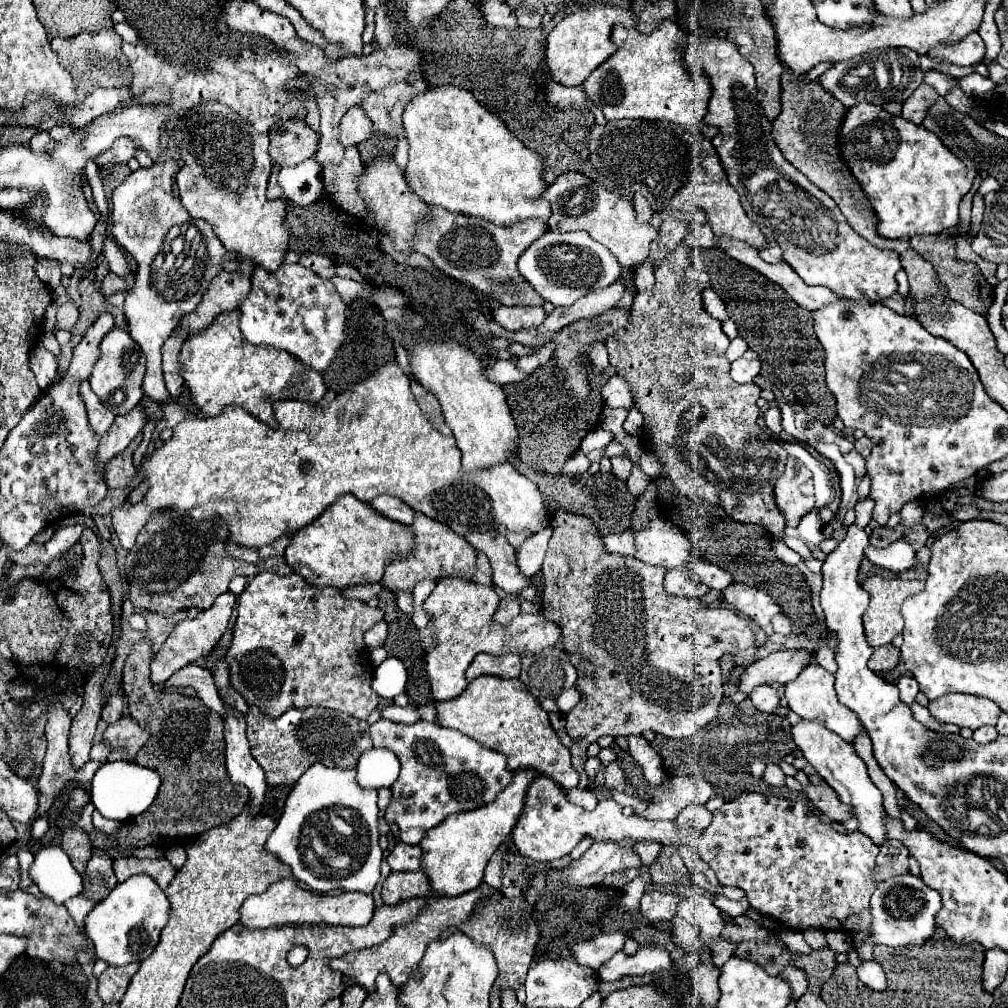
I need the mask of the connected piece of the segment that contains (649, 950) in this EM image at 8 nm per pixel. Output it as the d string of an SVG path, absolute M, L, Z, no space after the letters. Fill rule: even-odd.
M640 945L636 955L626 955L624 951L618 951L612 959L600 965L598 975L602 981L616 981L624 975L648 975L658 971L670 971L672 963L674 961L666 949L656 945Z

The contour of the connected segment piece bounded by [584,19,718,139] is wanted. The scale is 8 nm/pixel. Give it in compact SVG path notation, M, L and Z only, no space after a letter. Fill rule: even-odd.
M664 21L650 35L638 29L624 29L616 25L612 29L612 41L618 51L604 65L600 65L584 81L586 95L590 101L602 109L608 121L616 119L666 119L686 129L698 129L708 139L718 135L716 127L704 123L706 107L712 95L712 83L708 77L694 77L684 65L684 33L674 21Z

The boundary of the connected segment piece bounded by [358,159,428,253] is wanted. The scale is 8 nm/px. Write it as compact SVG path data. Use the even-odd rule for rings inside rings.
M376 159L370 167L364 169L358 189L364 197L364 203L374 211L376 225L384 227L382 233L386 233L394 239L394 245L398 251L410 253L410 239L414 235L416 221L420 215L424 215L428 211L428 205L424 205L424 201L420 201L420 197L416 197L416 193L412 193L412 189L408 187L408 183L402 177L402 171L398 169L398 165L392 159L390 161Z

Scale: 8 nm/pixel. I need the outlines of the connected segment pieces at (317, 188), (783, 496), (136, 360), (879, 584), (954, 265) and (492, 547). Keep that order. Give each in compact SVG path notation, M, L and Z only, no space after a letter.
M308 159L296 167L280 167L278 183L284 189L284 199L296 205L310 205L322 193L320 165Z
M788 459L784 473L778 477L778 481L774 485L776 507L784 515L788 527L796 527L800 517L814 509L814 501L816 501L814 495L802 495L800 493L794 475L796 475L794 473L794 461Z
M112 329L100 345L100 359L96 361L92 375L90 375L90 385L94 389L94 393L100 397L100 401L112 409L114 415L122 415L122 413L130 413L144 397L142 393L142 377L146 371L146 361L144 361L144 353L142 349L132 341L128 331L122 329Z
M868 577L862 587L870 593L870 605L864 613L864 631L866 631L866 639L870 643L870 647L878 649L878 647L884 647L884 645L890 645L892 639L902 631L904 627L904 621L902 621L902 615L900 615L900 607L902 603L920 593L924 589L924 581L918 581L918 579L912 579L912 581L904 581L904 579L886 579L886 577Z
M912 237L910 239L912 249L916 249L926 261L930 261L940 277L940 281L948 287L948 295L962 303L964 307L970 307L978 313L986 313L988 307L994 303L994 289L986 283L984 275L980 273L980 269L974 263L964 263L958 261L954 255L954 239L940 239L940 237Z
M472 531L464 535L468 539L468 543L476 549L482 551L492 565L494 571L494 585L504 589L506 593L518 593L524 587L530 585L530 581L526 577L520 575L518 565L516 565L516 551L514 547L506 541L506 537L498 531Z

